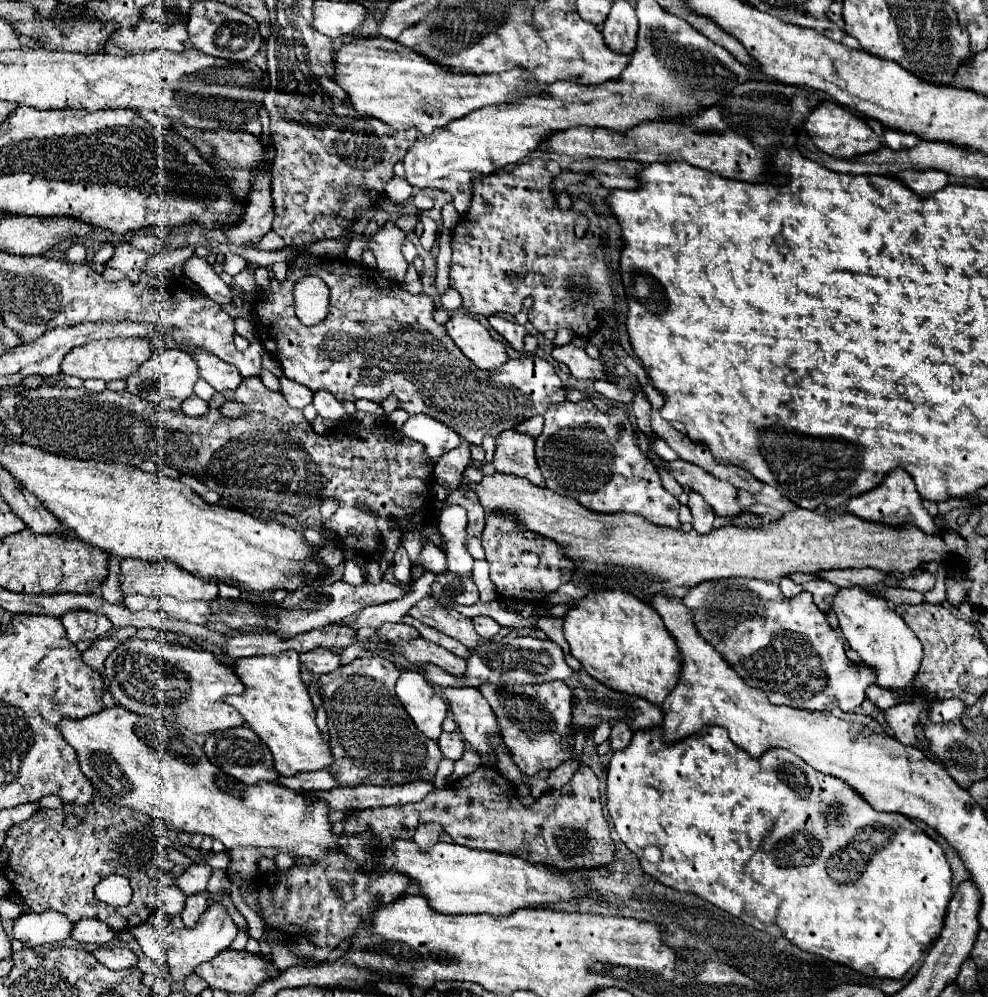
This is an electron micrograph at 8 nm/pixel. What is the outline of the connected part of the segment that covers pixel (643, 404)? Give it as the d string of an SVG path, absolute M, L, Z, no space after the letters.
M634 396L632 406L634 406L634 416L636 416L636 428L640 432L648 434L648 438L654 436L654 432L650 428L650 402L648 400L636 400L636 396Z

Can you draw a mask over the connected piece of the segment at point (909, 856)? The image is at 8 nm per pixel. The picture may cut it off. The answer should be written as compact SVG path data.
M650 726L634 734L632 742L612 754L608 766L608 810L614 822L614 828L620 840L626 844L630 852L634 852L642 864L642 870L652 874L666 886L672 886L680 892L692 892L700 898L724 908L732 916L742 918L746 924L760 928L772 936L784 936L798 948L818 954L826 960L850 966L866 976L876 978L902 978L914 964L920 962L922 954L932 946L942 928L948 910L948 902L952 898L952 872L946 862L944 850L926 834L920 832L916 822L902 814L886 814L874 810L854 788L850 788L844 780L838 780L828 774L820 774L796 754L784 748L772 748L764 752L760 758L748 756L742 748L732 744L728 732L720 726L710 726L710 732L692 734L680 742L664 742L662 726Z

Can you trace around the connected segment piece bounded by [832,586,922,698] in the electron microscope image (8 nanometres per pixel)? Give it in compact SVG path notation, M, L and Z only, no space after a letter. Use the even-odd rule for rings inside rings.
M850 586L838 590L832 602L832 610L840 620L840 630L848 640L850 648L858 652L864 664L878 670L876 684L890 690L904 688L914 694L912 698L920 698L920 692L916 692L916 688L912 686L912 678L920 668L922 644L916 634L904 624L904 620L888 608L888 602L882 596L870 592L868 588Z

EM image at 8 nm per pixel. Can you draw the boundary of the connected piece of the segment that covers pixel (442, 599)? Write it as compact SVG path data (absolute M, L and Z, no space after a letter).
M454 572L438 574L434 584L432 584L432 592L430 594L444 608L452 608L454 604L470 606L470 604L478 602L476 584L470 578L464 580L462 576L456 576Z

